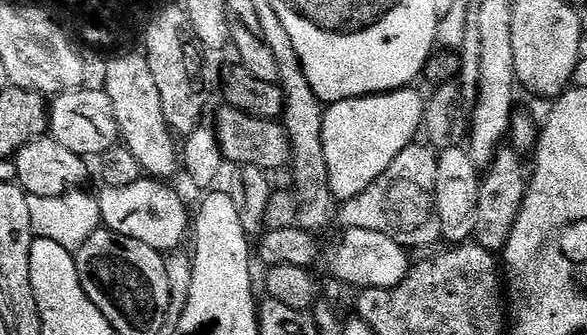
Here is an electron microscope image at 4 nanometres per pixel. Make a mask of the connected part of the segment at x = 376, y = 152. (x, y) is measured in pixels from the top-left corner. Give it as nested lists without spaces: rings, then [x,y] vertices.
[[[405,87],[403,89],[393,89],[390,93],[377,93],[371,97],[351,97],[345,101],[333,101],[325,108],[324,122],[322,123],[322,145],[326,150],[326,168],[330,170],[330,191],[336,197],[337,202],[343,203],[362,195],[362,191],[366,191],[366,187],[370,187],[370,183],[374,183],[374,179],[381,177],[386,171],[386,167],[390,167],[390,163],[394,163],[394,159],[398,159],[398,155],[402,155],[405,147],[417,140],[416,132],[419,134],[424,124],[426,101],[423,96],[420,98],[414,90],[415,88]]]

